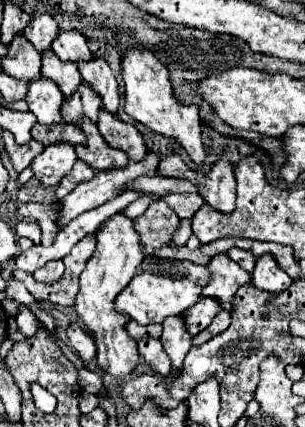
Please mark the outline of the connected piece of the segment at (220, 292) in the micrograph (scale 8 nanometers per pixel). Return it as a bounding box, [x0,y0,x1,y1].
[204,255,252,313]

